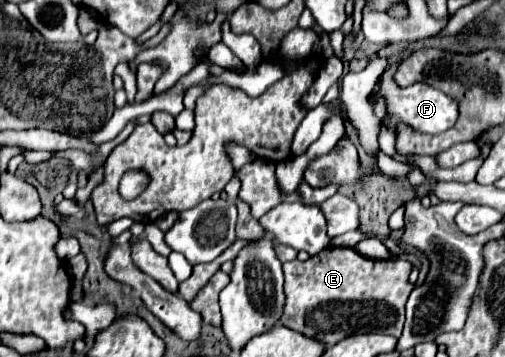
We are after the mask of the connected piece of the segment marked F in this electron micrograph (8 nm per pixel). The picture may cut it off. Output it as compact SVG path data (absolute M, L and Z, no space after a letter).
M397 64L389 66L383 76L381 76L381 84L379 84L379 92L385 96L387 102L387 114L383 124L387 128L391 128L395 132L397 122L405 122L409 126L413 126L415 130L427 132L427 134L441 134L445 130L449 130L455 122L457 122L457 104L453 102L453 98L441 94L437 88L433 88L425 83L415 83L409 88L399 88L393 82L393 70L397 68Z

